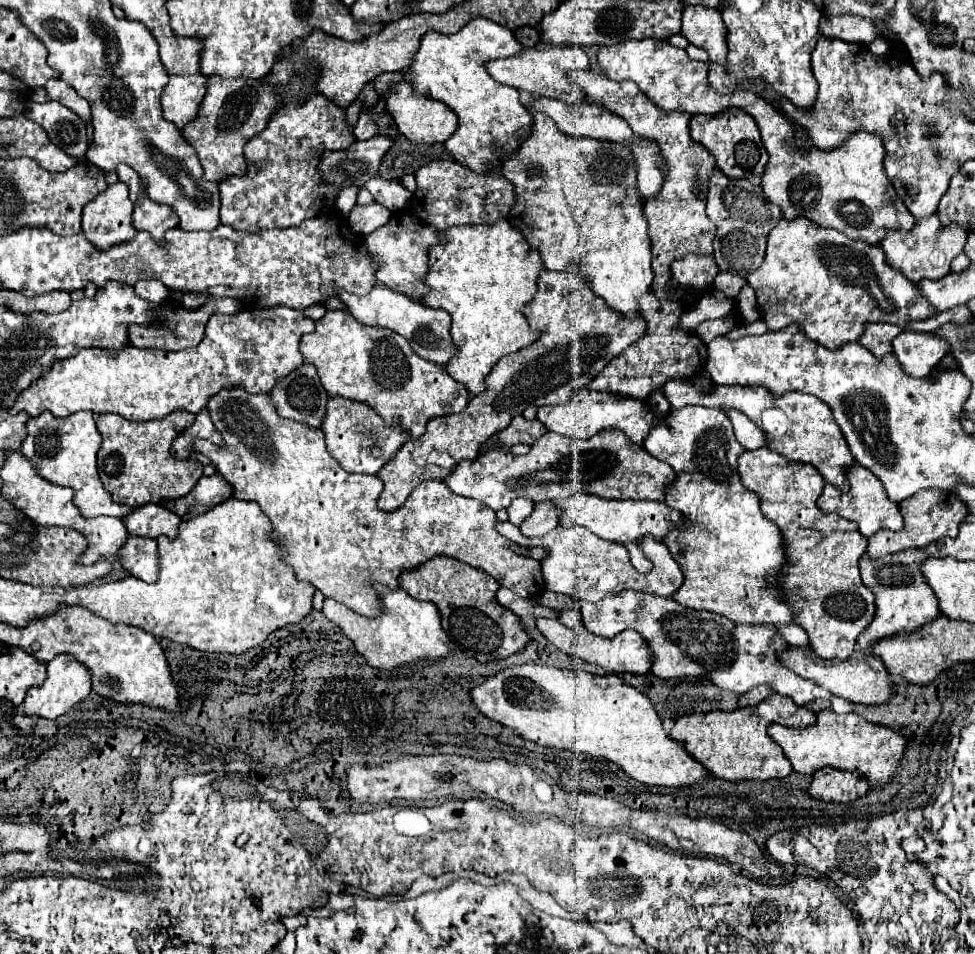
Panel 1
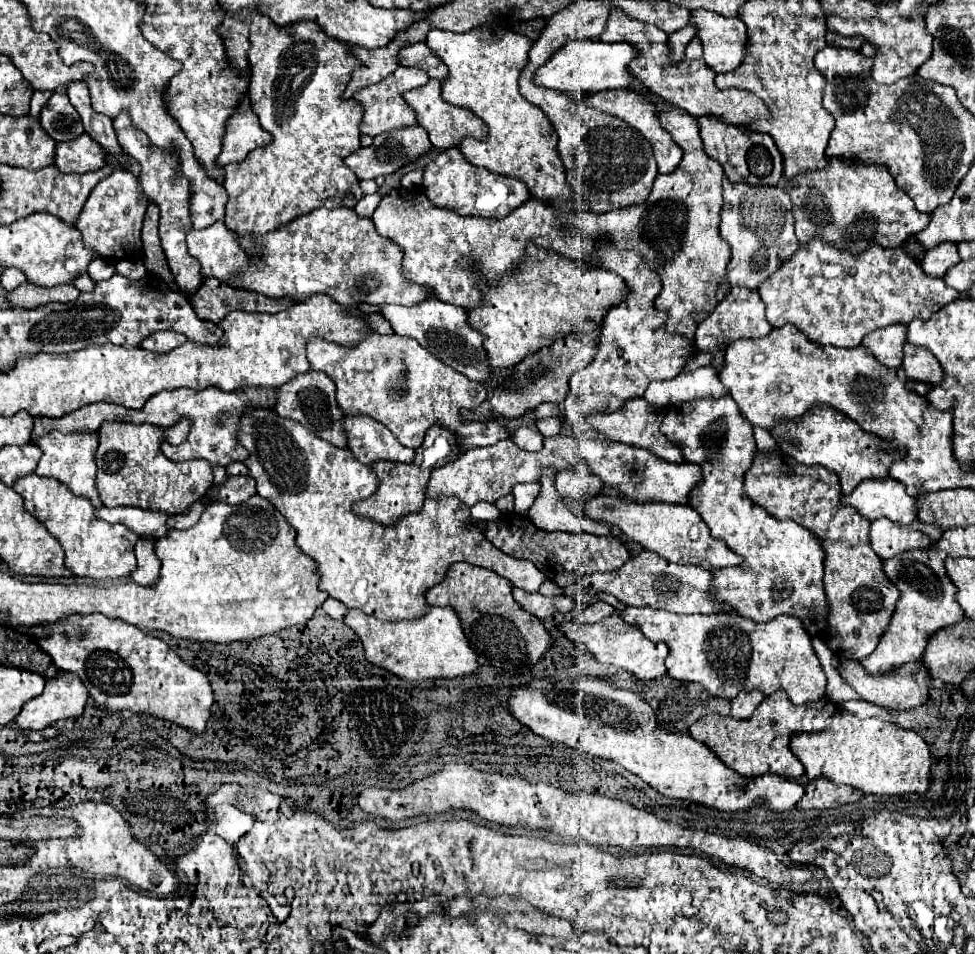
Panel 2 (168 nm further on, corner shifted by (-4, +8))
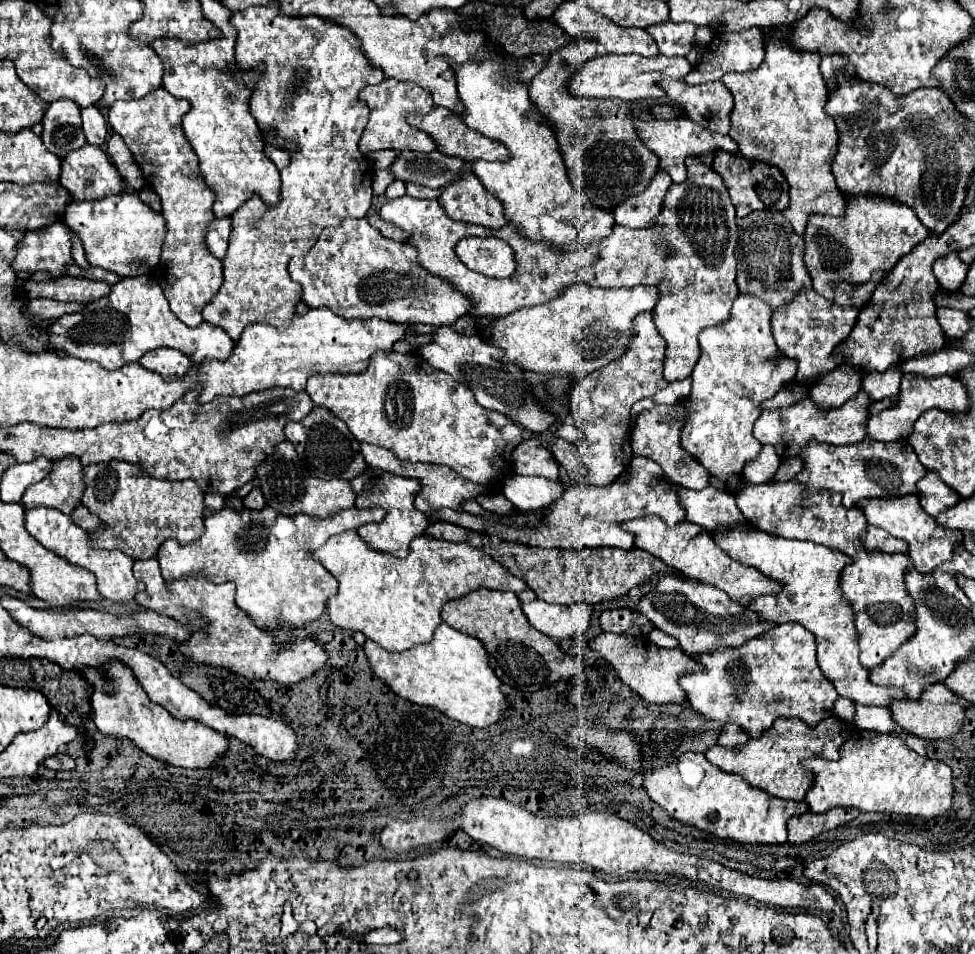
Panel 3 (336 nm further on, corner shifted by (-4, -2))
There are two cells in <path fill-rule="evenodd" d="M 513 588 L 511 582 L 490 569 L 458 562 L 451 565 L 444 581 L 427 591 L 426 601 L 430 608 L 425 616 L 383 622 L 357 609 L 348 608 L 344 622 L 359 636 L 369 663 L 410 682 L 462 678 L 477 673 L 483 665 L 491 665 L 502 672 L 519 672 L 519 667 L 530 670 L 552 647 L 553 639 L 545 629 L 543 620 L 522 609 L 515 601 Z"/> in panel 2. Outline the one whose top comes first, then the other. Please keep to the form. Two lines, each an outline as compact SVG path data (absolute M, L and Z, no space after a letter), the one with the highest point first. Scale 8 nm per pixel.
M458 562L451 565L444 581L427 591L426 601L433 607L455 610L469 645L478 655L480 666L491 665L502 672L519 672L519 667L530 670L538 664L552 647L553 639L543 620L522 609L515 601L513 588L511 582L490 569Z
M430 606L425 616L397 622L383 622L357 609L348 610L344 622L359 636L367 661L403 680L455 679L480 669L478 655L469 645L457 613L450 607Z

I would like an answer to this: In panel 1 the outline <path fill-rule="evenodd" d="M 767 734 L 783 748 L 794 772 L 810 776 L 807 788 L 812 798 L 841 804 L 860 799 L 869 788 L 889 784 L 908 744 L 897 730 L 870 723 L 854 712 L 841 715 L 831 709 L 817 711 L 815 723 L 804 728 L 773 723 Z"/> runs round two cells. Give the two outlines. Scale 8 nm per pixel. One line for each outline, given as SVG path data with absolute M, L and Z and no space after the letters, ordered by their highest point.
M831 709L817 711L815 723L804 728L773 723L768 726L767 734L783 748L794 772L809 776L821 768L858 772L868 780L870 788L881 788L892 781L908 744L897 730L870 723L854 712L841 715Z
M821 768L810 776L811 782L807 785L810 796L826 802L849 804L860 799L869 791L869 782L858 772L842 772L835 768Z

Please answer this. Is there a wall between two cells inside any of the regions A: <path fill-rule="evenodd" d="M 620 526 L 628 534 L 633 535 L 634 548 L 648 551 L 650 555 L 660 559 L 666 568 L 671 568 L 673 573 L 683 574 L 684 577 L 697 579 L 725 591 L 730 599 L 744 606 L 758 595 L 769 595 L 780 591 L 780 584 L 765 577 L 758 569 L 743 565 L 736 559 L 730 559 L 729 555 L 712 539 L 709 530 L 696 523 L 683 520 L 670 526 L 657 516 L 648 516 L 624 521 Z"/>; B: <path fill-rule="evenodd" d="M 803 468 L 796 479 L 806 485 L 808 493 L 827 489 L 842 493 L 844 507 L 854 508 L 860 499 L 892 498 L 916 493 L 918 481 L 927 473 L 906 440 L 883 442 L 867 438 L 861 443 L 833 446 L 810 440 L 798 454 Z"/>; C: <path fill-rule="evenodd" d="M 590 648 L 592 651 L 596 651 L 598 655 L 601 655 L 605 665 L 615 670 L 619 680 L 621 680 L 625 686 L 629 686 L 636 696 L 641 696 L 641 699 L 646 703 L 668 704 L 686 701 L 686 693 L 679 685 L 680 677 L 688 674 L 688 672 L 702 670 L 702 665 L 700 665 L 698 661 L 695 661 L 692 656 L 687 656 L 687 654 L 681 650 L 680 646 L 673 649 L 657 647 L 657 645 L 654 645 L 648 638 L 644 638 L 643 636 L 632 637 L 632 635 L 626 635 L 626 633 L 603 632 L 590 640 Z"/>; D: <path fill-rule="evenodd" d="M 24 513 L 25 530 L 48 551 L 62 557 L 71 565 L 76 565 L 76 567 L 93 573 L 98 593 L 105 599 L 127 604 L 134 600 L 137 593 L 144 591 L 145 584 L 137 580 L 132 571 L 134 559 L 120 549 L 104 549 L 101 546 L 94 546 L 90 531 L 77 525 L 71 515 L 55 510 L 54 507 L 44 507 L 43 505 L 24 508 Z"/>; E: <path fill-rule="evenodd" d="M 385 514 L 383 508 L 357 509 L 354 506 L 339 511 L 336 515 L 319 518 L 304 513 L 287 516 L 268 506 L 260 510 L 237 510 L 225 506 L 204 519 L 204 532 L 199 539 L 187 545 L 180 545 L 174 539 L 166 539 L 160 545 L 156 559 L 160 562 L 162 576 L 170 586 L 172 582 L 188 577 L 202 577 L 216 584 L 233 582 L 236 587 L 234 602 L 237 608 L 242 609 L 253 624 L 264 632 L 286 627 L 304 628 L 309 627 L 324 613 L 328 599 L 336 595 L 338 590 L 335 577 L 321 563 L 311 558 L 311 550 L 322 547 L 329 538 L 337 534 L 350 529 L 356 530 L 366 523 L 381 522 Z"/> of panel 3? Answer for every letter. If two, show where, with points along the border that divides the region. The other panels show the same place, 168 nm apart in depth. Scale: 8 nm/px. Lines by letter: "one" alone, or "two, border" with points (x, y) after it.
A: one
B: one
C: one
D: one
E: one

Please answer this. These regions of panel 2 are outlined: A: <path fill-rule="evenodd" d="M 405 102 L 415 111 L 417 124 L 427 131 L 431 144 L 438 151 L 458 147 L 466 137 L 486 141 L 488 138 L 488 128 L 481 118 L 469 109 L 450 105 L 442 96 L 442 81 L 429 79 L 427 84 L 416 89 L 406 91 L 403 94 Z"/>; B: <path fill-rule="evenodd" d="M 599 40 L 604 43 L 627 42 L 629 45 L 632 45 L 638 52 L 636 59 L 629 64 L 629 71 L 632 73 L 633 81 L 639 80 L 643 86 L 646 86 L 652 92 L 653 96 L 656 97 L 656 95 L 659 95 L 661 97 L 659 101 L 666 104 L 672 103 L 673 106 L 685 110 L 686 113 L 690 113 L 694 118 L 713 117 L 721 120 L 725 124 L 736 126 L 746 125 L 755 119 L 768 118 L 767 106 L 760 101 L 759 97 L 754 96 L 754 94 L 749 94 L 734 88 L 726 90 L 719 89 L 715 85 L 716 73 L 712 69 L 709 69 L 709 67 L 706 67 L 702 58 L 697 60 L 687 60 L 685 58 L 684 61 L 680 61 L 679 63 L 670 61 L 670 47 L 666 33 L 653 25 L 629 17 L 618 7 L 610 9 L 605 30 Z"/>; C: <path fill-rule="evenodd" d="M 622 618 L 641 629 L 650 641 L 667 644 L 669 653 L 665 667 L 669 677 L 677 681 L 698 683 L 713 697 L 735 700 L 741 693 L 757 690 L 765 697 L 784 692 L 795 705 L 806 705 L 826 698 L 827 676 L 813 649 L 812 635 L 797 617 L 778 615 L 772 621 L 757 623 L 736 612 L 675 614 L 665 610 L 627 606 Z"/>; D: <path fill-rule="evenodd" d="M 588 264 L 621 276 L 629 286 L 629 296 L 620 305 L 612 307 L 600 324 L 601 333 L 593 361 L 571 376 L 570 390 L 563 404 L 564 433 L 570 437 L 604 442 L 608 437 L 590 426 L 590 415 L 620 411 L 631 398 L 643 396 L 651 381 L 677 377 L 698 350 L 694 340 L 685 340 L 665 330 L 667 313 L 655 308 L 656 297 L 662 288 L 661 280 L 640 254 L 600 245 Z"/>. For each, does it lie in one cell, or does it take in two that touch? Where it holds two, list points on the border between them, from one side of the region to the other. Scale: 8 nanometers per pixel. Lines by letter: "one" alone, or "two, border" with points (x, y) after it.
A: one
B: one
C: one
D: one

